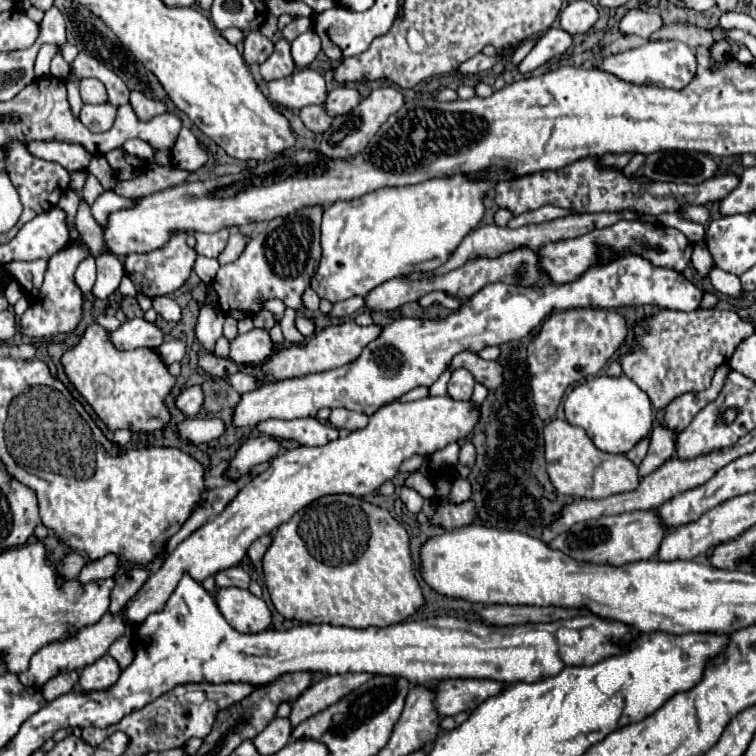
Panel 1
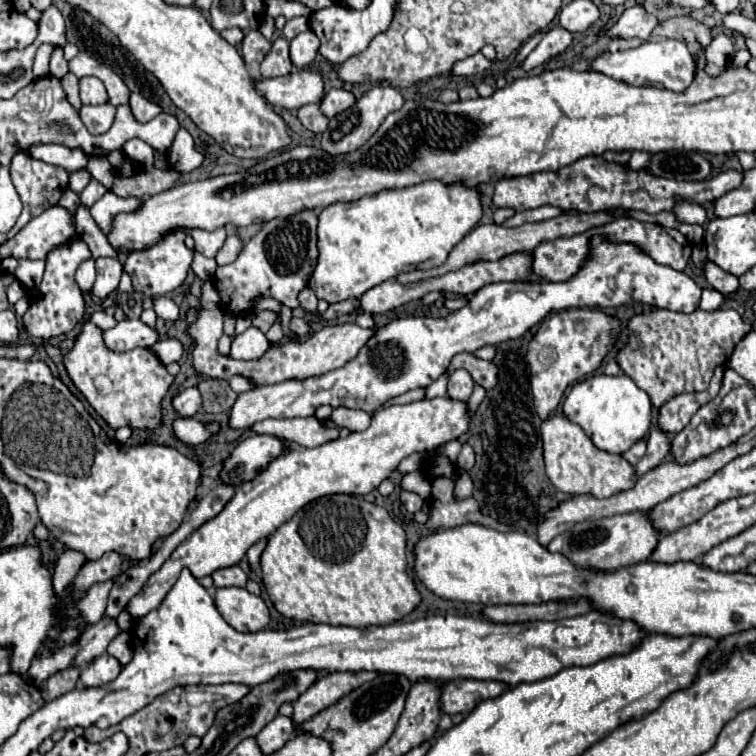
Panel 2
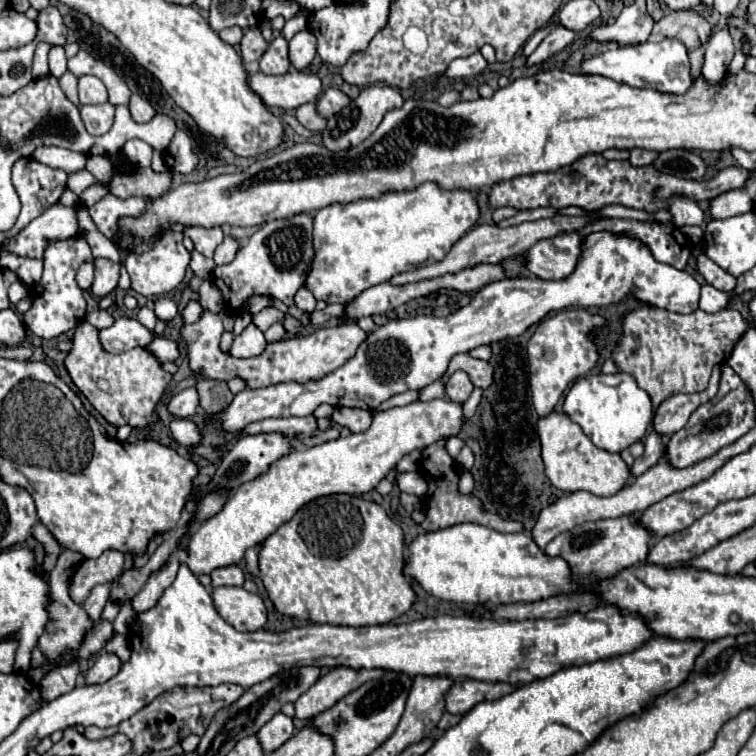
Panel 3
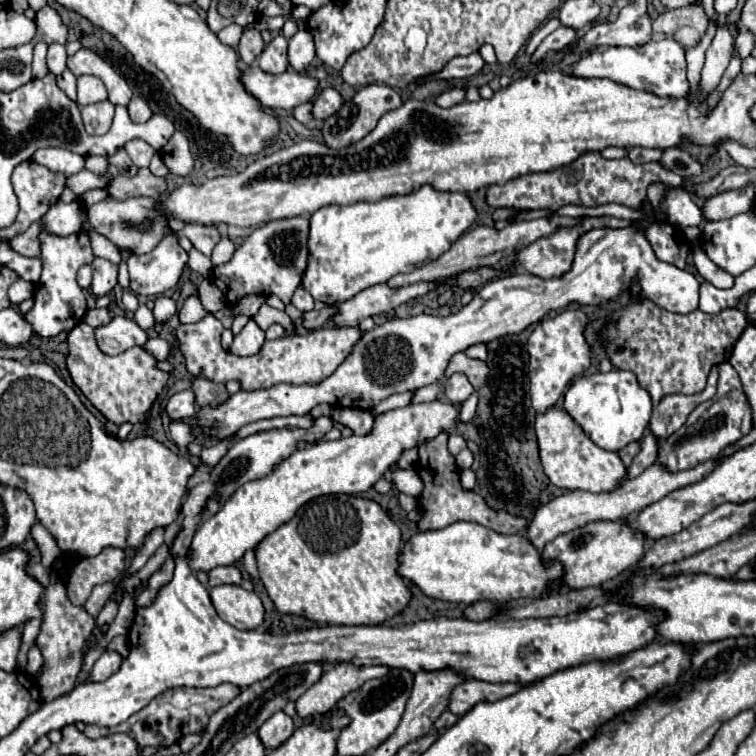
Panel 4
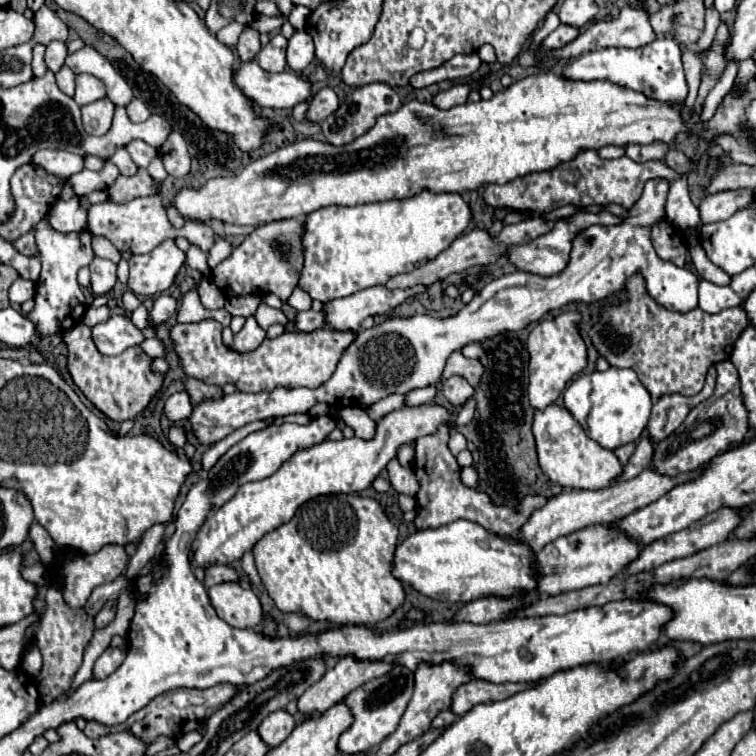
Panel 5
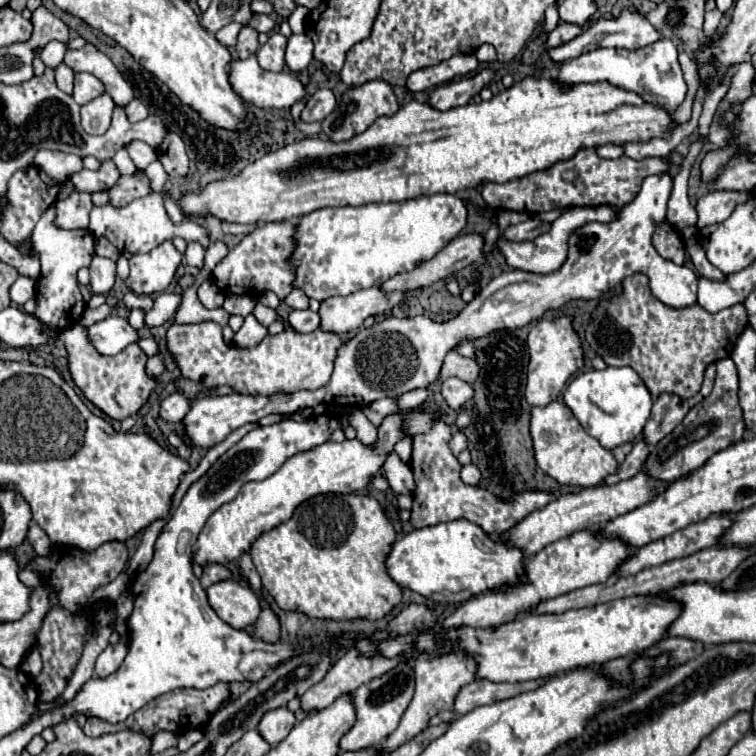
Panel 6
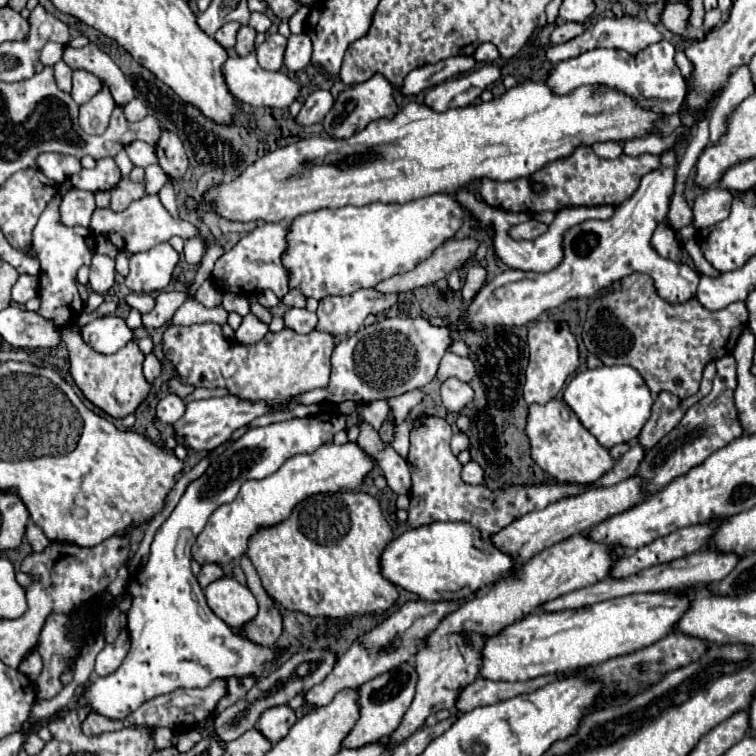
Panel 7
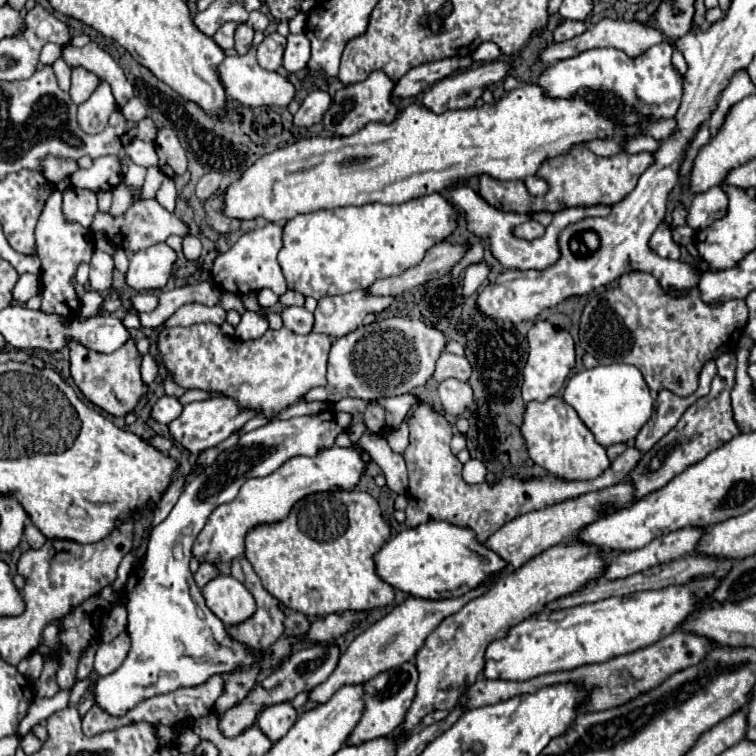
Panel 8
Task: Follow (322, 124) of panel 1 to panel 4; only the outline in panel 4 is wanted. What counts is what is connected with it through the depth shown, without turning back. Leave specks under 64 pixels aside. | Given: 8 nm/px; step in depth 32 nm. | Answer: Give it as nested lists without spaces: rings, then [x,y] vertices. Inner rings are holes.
[[[310,102],[300,104],[300,106],[294,108],[294,118],[296,118],[298,122],[302,122],[304,126],[308,126],[308,128],[320,128],[320,126],[322,126],[322,120],[314,120],[310,110],[312,110],[312,104],[310,104]]]

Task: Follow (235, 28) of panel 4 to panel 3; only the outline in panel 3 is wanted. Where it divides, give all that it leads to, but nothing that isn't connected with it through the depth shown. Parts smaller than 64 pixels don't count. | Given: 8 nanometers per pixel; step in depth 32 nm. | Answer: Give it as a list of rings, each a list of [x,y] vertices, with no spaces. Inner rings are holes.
[[[230,26],[230,28],[220,30],[220,32],[218,32],[218,36],[220,36],[226,44],[236,46],[236,44],[240,42],[240,38],[242,38],[242,28],[240,28],[240,26]]]

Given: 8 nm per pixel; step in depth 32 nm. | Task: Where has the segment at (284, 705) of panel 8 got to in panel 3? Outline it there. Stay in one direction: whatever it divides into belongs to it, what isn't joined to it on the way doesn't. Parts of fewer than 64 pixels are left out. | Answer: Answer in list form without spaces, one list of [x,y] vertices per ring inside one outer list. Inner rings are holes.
[[[278,712],[276,716],[272,716],[260,730],[258,730],[258,740],[264,748],[264,752],[274,752],[278,750],[286,740],[290,740],[294,734],[294,724],[292,718],[288,718],[286,714]]]

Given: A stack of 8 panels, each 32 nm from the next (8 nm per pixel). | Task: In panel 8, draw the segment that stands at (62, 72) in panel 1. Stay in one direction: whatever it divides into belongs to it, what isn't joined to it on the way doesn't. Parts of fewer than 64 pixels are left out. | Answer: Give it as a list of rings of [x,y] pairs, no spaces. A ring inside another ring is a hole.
[[[46,44],[40,52],[40,62],[42,64],[52,64],[56,58],[62,56],[62,46],[58,44]]]

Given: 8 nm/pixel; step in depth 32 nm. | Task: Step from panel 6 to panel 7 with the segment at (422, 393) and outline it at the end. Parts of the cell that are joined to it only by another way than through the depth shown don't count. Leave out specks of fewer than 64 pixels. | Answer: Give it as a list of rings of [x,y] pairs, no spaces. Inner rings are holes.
[[[412,390],[412,392],[408,392],[408,394],[402,394],[402,396],[396,396],[396,398],[386,400],[386,402],[388,402],[388,408],[390,408],[388,420],[390,420],[394,426],[400,424],[400,422],[404,422],[404,420],[408,418],[410,410],[412,410],[416,404],[420,404],[422,398],[424,398],[424,394],[422,394],[420,390]]]

